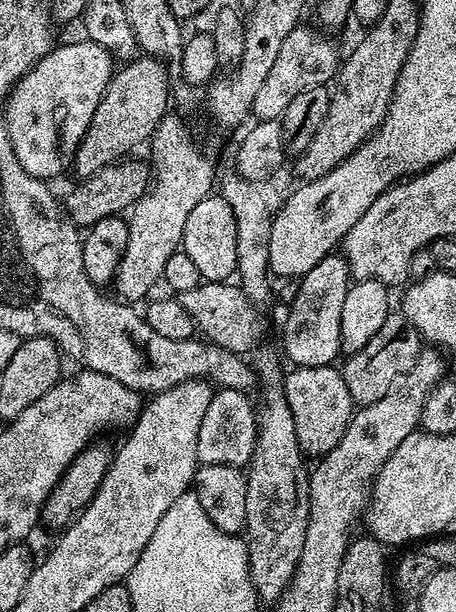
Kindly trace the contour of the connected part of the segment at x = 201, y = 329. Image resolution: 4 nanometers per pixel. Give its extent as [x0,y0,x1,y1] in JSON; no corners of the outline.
[178,282,261,354]

